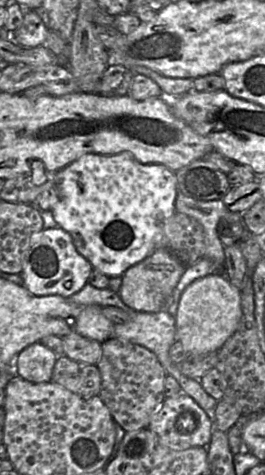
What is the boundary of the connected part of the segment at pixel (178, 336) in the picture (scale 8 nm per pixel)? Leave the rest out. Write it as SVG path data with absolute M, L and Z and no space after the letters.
M223 272L192 282L182 293L175 317L175 339L188 353L218 352L237 330L242 317L241 293Z

